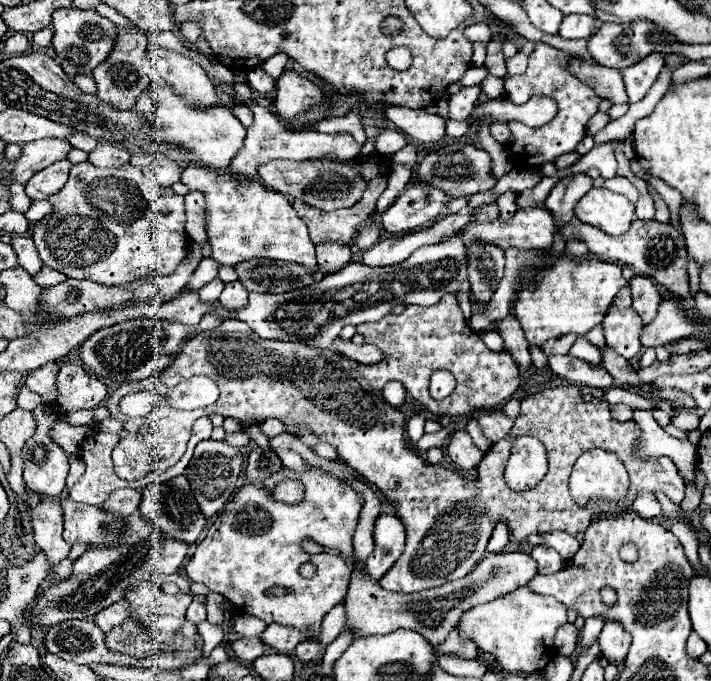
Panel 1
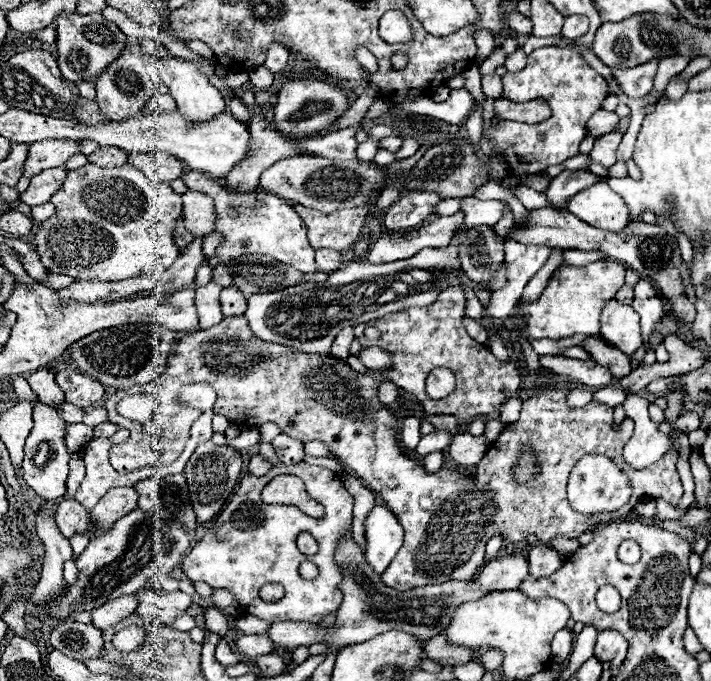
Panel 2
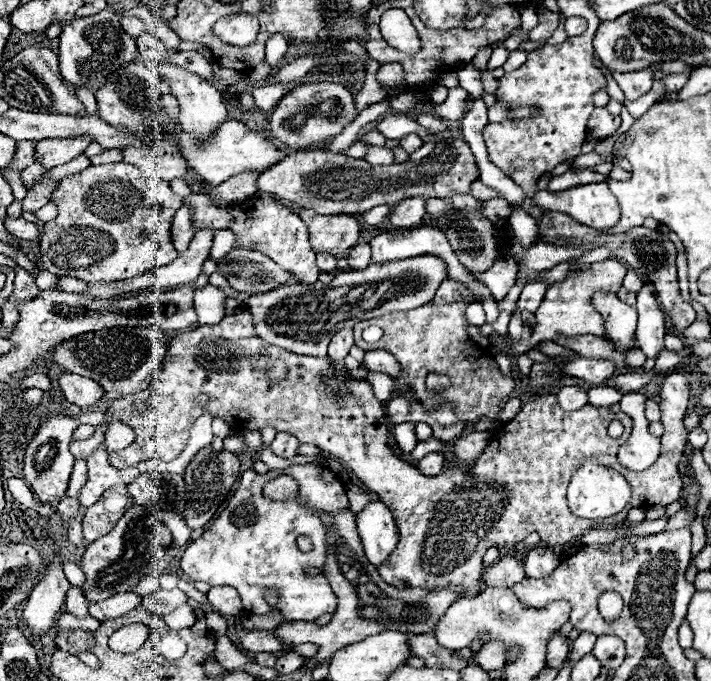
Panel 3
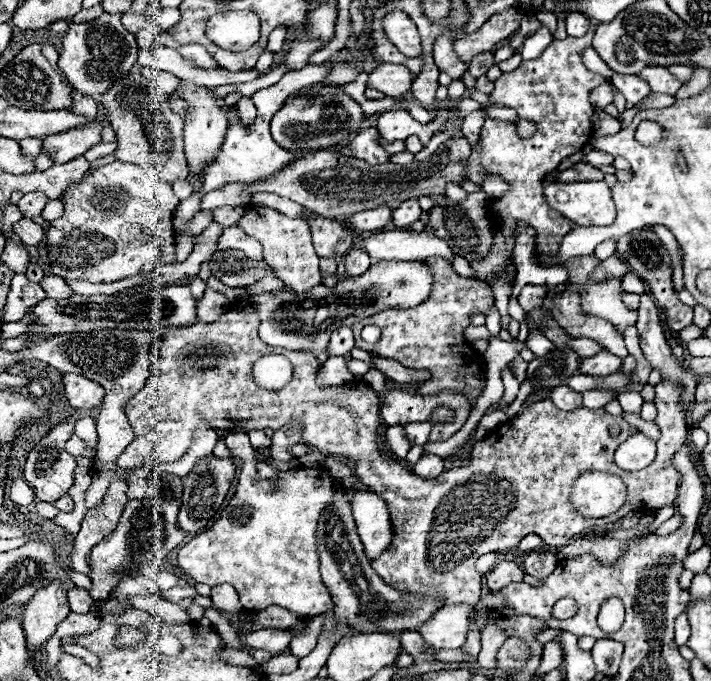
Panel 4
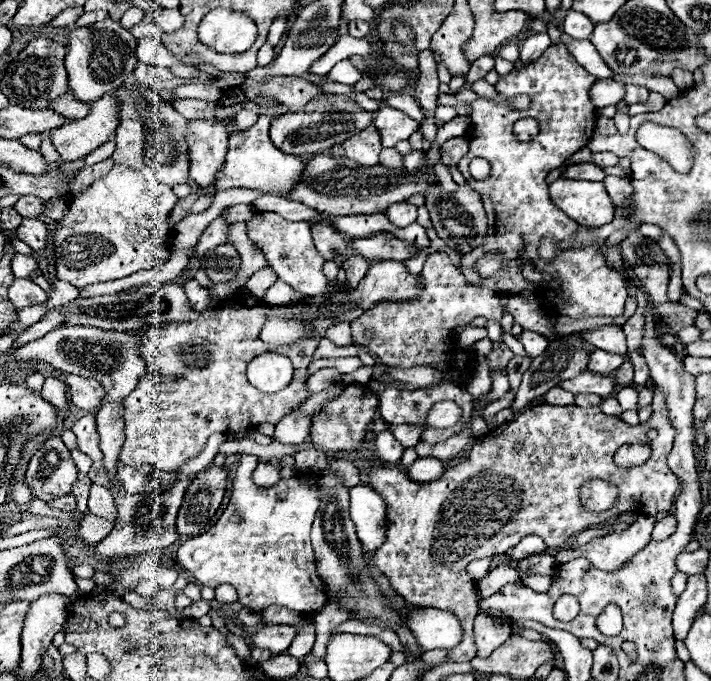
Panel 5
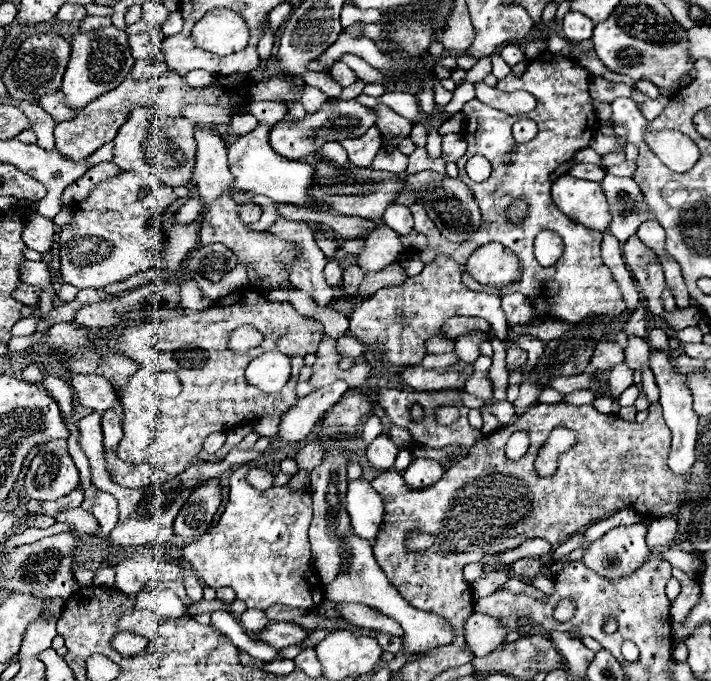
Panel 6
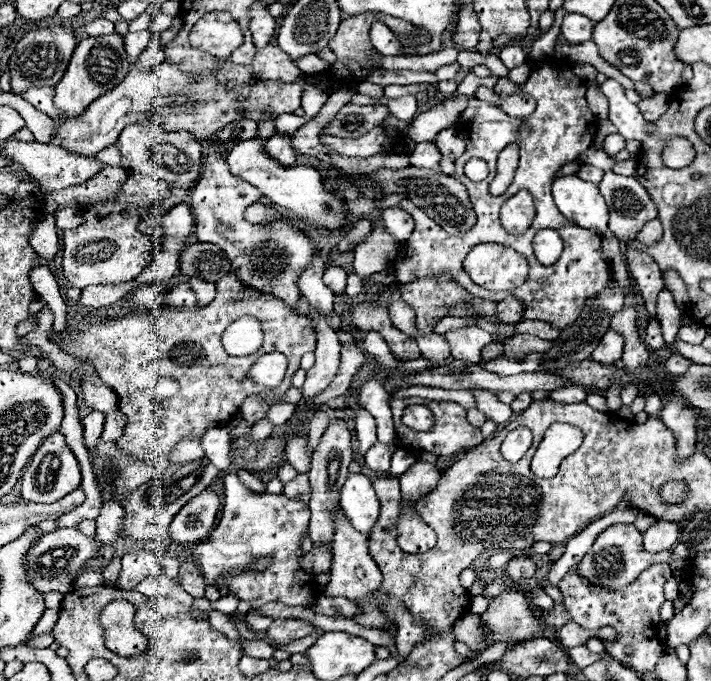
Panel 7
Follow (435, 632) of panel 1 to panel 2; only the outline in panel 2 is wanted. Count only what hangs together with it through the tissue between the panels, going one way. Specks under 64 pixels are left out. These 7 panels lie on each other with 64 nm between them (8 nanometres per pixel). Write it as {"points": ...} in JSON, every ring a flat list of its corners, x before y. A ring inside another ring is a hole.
{"points":[[346,532,344,538,340,540,334,558,336,558,336,562,340,562,340,568,344,574,344,580,340,584,344,598,338,608,338,622,334,628,334,636,332,636,326,652,330,648,344,648,344,646,350,646,356,642,370,640,372,636,384,634,388,630,404,630,404,632,416,634,420,640,430,640,434,636,444,634,444,628,448,628,452,622,456,606,460,606,464,602,480,600,490,592,518,590,522,580,530,576,528,558,524,554,508,554,508,556,498,556,498,558,486,560,480,568,480,574,476,574,468,582,448,580,440,586,436,584,436,586,424,586,424,588,398,592,394,588,384,586,380,576,376,576,372,572,372,568,364,560,362,550,352,542,350,532]]}

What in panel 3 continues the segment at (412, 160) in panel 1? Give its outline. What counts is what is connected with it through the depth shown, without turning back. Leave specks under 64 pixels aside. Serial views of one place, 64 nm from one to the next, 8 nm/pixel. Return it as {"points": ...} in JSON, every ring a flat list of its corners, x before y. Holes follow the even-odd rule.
{"points":[[408,134,408,136,404,136,402,140,400,140,400,146,402,146,402,150,404,152,408,152,408,154,412,154,412,152,416,152,420,146,422,146,424,142,416,136,416,134]]}

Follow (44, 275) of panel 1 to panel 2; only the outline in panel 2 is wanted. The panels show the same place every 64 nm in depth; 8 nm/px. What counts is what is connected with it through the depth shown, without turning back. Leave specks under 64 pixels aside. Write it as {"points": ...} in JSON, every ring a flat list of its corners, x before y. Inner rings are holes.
{"points":[[48,272,46,280,42,282,44,286,50,286,50,288,66,288,68,284,72,282,72,276,66,276,66,274,54,274,54,272]]}

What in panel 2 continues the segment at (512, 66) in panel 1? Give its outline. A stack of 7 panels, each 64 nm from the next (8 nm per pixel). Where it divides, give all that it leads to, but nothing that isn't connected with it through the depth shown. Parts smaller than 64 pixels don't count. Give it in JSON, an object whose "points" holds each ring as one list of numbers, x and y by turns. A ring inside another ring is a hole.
{"points":[[516,50,514,54,508,54,504,66,506,66,508,72,520,72,520,70,524,70,524,66,526,66,526,54,522,50]]}

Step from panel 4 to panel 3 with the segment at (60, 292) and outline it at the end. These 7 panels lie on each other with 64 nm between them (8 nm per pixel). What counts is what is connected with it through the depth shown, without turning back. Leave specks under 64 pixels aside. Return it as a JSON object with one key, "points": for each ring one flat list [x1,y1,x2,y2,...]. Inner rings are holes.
{"points":[[36,266,38,268,38,276,36,276,36,284,40,290,54,290,56,288,56,282,58,282,58,276,50,274,46,268,42,266]]}

